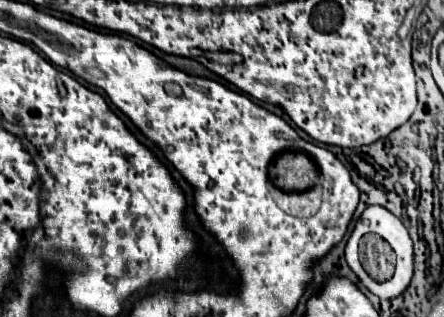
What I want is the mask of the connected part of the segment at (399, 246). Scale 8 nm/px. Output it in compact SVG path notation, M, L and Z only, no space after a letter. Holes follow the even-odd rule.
M370 206L370 208L366 208L364 210L364 214L360 216L360 220L358 220L358 224L356 224L356 228L354 228L354 232L352 232L352 236L348 238L348 244L346 244L346 262L348 262L348 266L350 266L350 270L358 276L358 280L372 292L372 294L376 294L378 298L382 298L382 300L392 300L392 298L398 298L408 286L410 286L410 280L412 280L412 274L414 274L414 252L412 252L412 240L410 240L410 236L408 236L408 230L404 228L404 224L392 214L392 212L388 212L386 208L382 208L382 206ZM364 234L376 234L376 236L380 236L380 238L384 238L390 246L392 246L392 250L394 250L394 254L396 254L396 272L394 272L394 276L390 278L390 280L386 280L386 282L374 282L366 272L364 272L364 268L362 268L362 264L360 264L360 260L358 260L358 242L360 242L360 238L364 236Z

